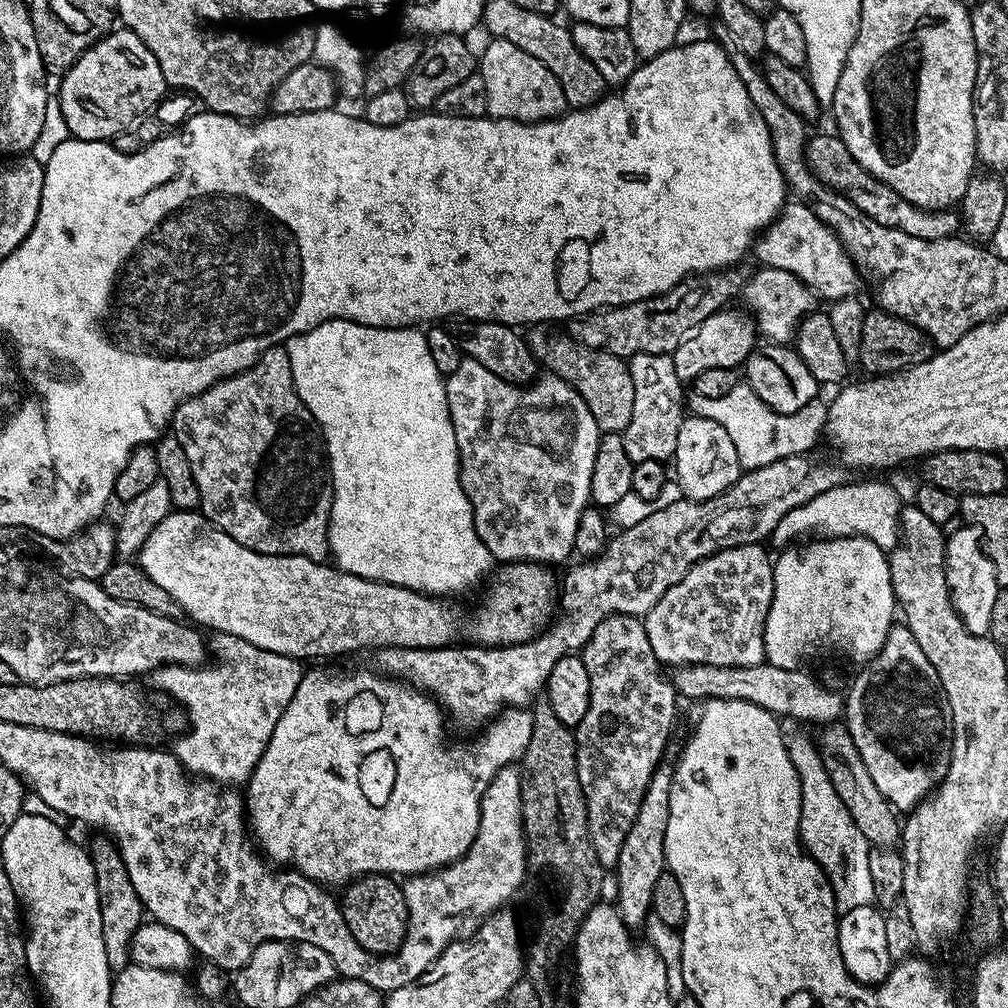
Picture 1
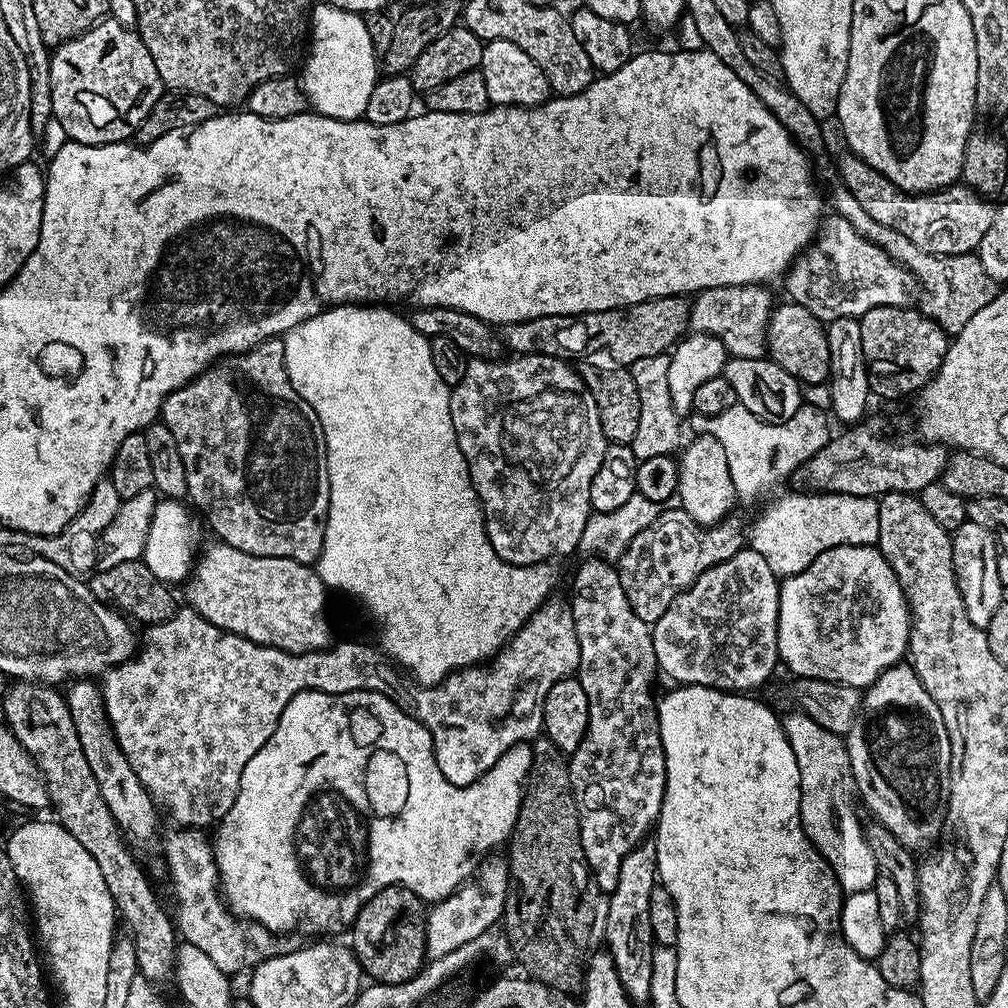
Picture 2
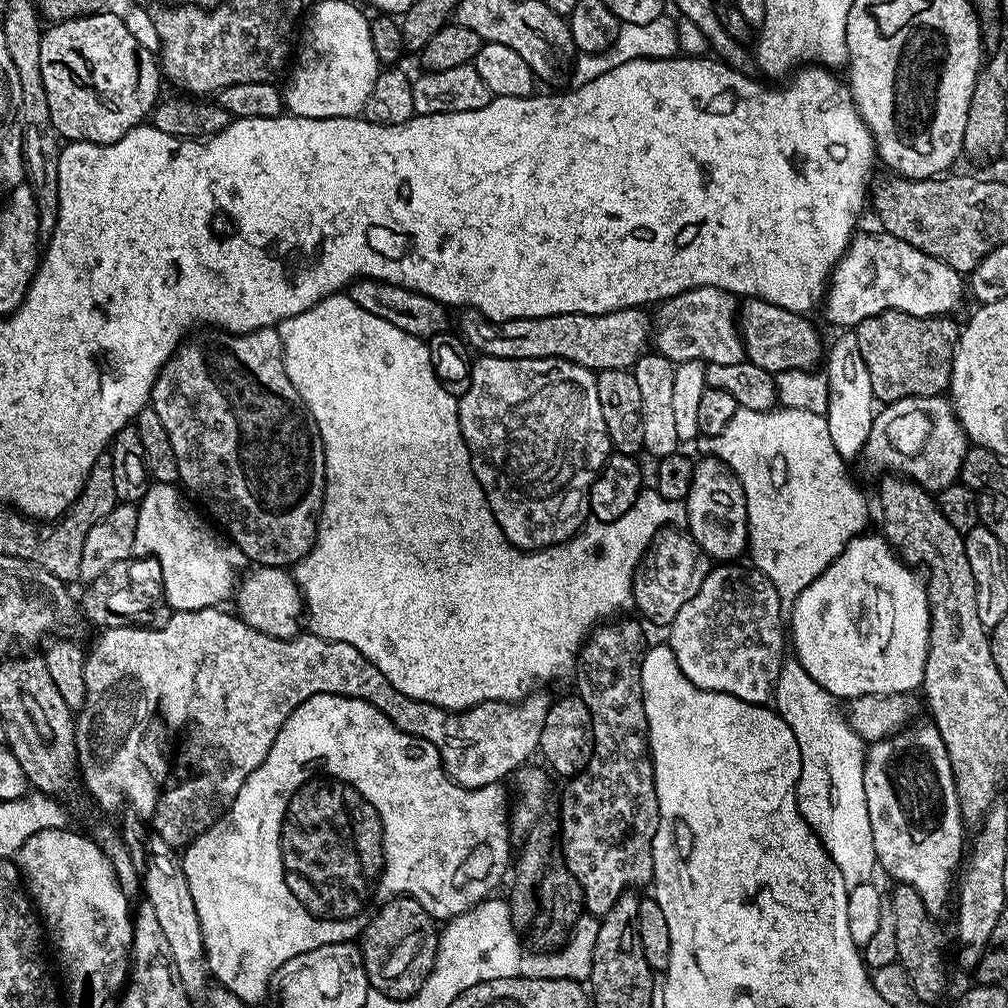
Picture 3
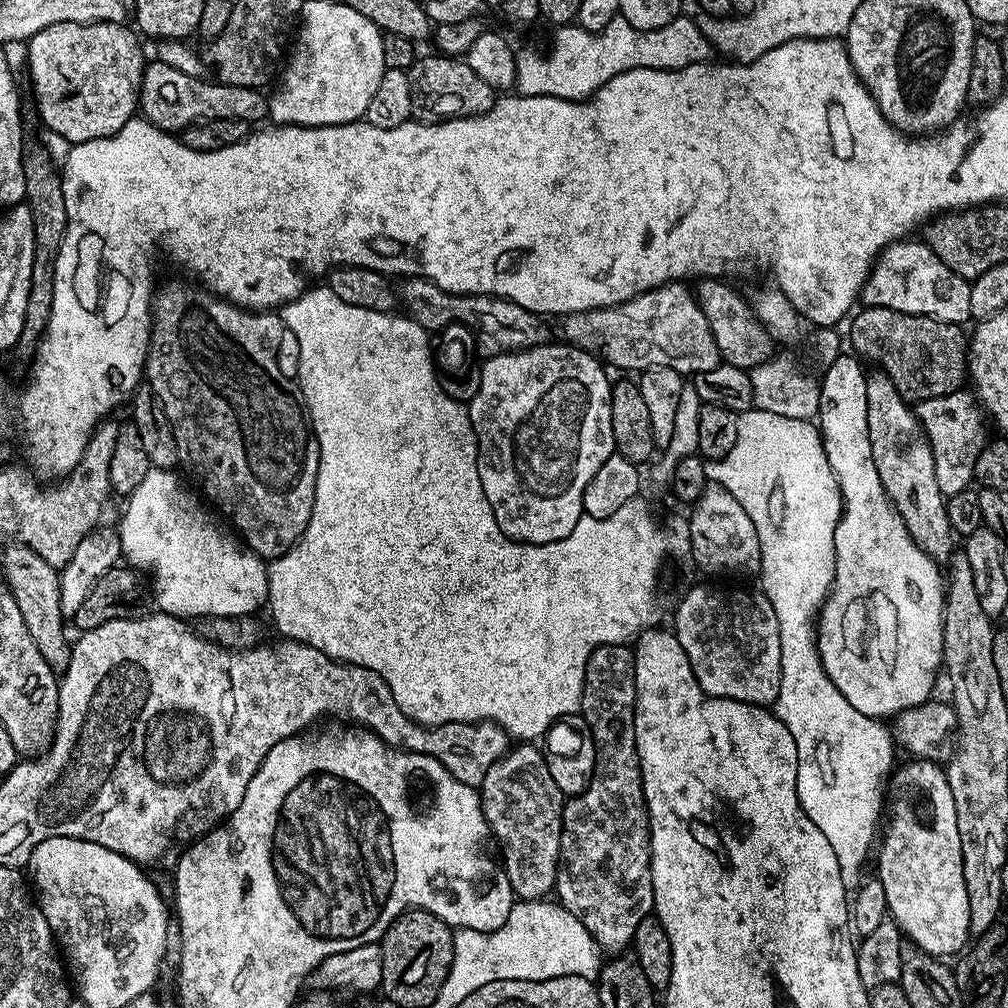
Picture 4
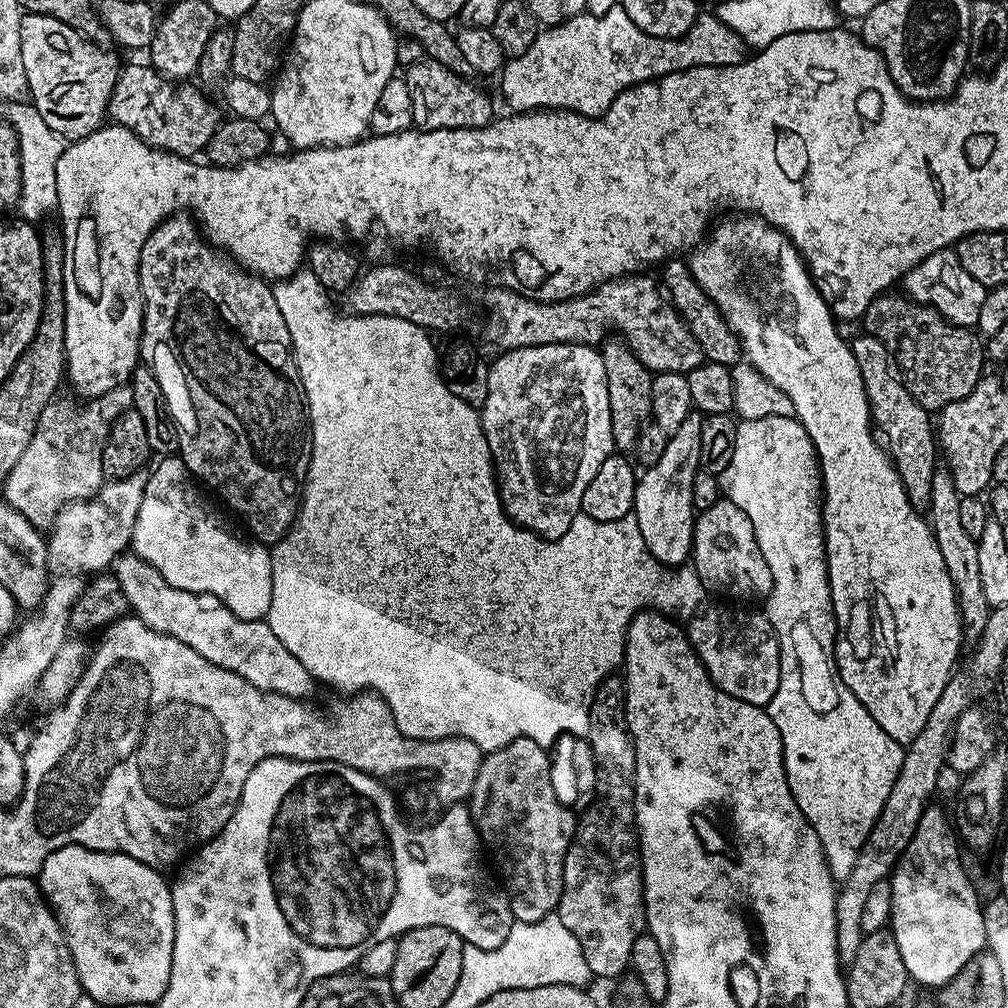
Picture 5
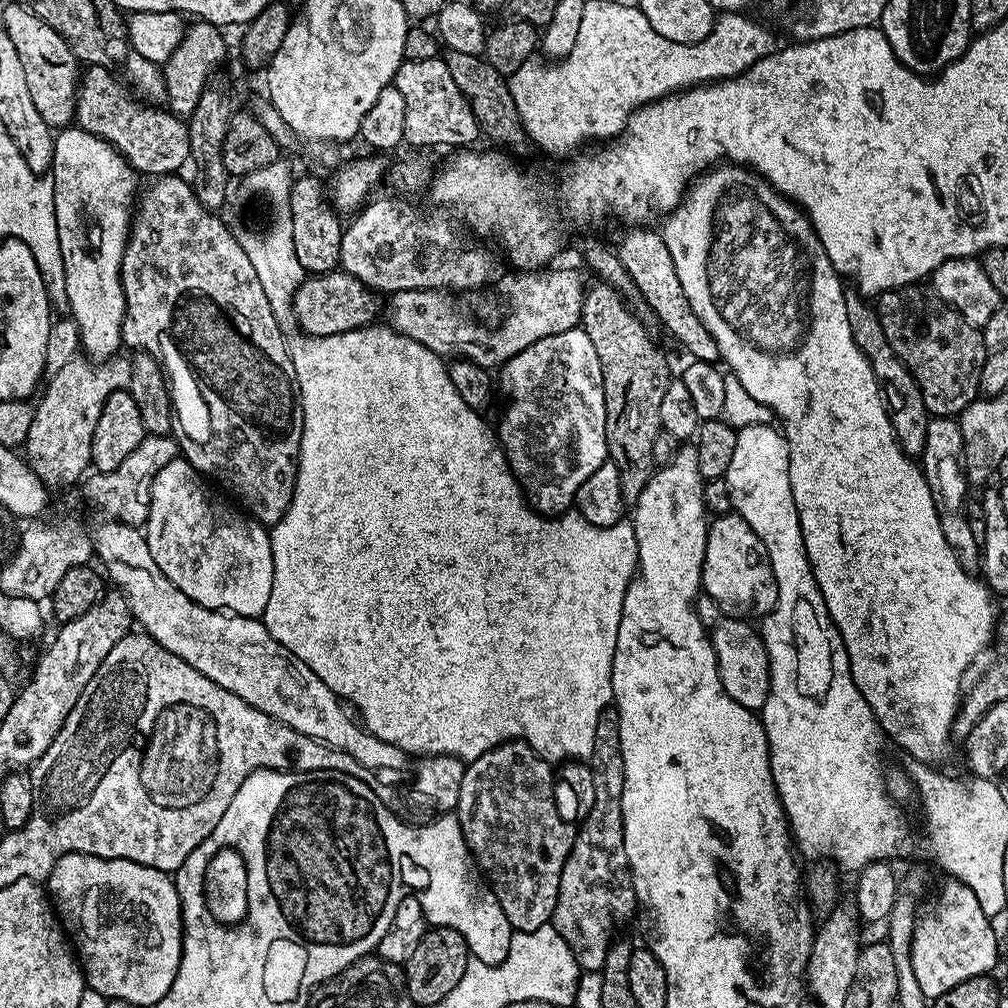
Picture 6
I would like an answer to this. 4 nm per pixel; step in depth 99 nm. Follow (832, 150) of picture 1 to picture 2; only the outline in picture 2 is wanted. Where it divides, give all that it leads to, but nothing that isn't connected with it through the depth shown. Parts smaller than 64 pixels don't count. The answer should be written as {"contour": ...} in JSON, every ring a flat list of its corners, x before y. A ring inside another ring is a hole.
{"contour":[[847,155,840,160,838,175,850,190,850,194,854,194,854,198,858,198,858,202,862,202,862,210,866,210,866,214,870,214,870,218,874,218,874,222,878,222,890,230,898,230,898,234,910,238,910,242,914,242,914,246,935,256,967,256,979,249,986,230,990,230,990,224,996,218,997,205,989,197,980,195,976,189,968,187,963,182,954,183,948,188,939,188,936,192,903,192,898,186,894,186,894,182,890,182,890,178,886,178,881,172,874,170,874,166,867,164,860,156]]}

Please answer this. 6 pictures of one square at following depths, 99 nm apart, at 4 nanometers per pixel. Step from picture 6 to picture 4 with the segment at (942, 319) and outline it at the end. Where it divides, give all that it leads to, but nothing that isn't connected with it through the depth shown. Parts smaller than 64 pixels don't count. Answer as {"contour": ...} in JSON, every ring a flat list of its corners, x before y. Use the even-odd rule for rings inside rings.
{"contour":[[867,306,861,307,851,320,852,329,848,334,846,332,847,339,852,339,851,351,861,361,869,360,872,366,888,375,890,382,894,382,898,394,902,394,905,400,909,402,929,400,942,394,961,391,965,387,964,379,967,381,970,376,970,340,966,332,964,336,965,329,961,325,947,324,933,316,915,316,889,308]]}

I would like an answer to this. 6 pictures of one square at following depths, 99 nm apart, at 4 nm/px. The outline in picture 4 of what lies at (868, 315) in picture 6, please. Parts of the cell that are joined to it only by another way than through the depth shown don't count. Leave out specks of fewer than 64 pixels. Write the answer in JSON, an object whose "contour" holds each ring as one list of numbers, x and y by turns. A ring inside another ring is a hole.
{"contour":[[879,370,869,371,865,384,866,426,878,478,882,478,886,494,892,499,902,522,906,522,906,530,910,530,916,545,933,560,947,562,954,555,954,533,947,517,948,501,938,486,928,435,924,433,913,405,898,394,888,375]]}

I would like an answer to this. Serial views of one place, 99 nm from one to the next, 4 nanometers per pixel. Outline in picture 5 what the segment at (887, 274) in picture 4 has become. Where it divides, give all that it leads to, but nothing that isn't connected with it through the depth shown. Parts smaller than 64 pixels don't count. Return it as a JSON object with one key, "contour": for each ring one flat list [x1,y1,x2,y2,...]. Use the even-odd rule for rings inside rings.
{"contour":[[944,248,940,252,930,254,922,262,918,262,904,275,903,284,903,295,907,296,909,300,927,304,938,314,945,316,951,324,957,324,959,328,969,330,976,328,978,314,982,311,982,302,989,291,982,282,978,282,978,278,970,278,966,266,962,266,962,262,958,262,952,248]]}

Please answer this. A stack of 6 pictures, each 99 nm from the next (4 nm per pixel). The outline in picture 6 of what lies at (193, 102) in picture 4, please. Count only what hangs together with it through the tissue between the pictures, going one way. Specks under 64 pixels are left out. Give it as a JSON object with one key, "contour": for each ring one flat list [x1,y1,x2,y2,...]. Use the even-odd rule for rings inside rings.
{"contour":[[107,67,83,69,76,93,75,123,111,144,137,173,145,172,148,178,179,173,192,154,187,123,167,107,153,106,137,98,123,79,115,80,111,74]]}

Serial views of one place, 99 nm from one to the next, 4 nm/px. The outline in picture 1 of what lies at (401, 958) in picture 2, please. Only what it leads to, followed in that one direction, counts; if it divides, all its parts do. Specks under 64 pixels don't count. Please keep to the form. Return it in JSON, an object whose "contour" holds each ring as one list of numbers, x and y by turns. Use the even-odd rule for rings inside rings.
{"contour":[[361,876,347,885,342,900,344,921,354,938,368,952,391,954,400,947,408,930,408,907,404,889,391,876]]}

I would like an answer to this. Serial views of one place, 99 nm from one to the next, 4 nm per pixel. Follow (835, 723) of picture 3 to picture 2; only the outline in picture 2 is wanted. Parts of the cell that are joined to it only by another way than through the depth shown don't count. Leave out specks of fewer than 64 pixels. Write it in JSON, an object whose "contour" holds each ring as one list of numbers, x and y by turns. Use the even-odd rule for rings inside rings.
{"contour":[[792,710,788,717,785,715,782,723,790,746,794,750,794,758,798,758,800,817,804,833,808,835,812,845,822,854,822,858,830,866,830,870,834,870,840,883,841,893,869,891,875,885,878,869,874,854,870,854,870,846,864,841,864,824,856,817,857,801,854,799,852,767,848,757,847,743,830,730,822,730,822,726,818,726,818,722,814,722,814,718,810,718,805,712,799,710]]}

